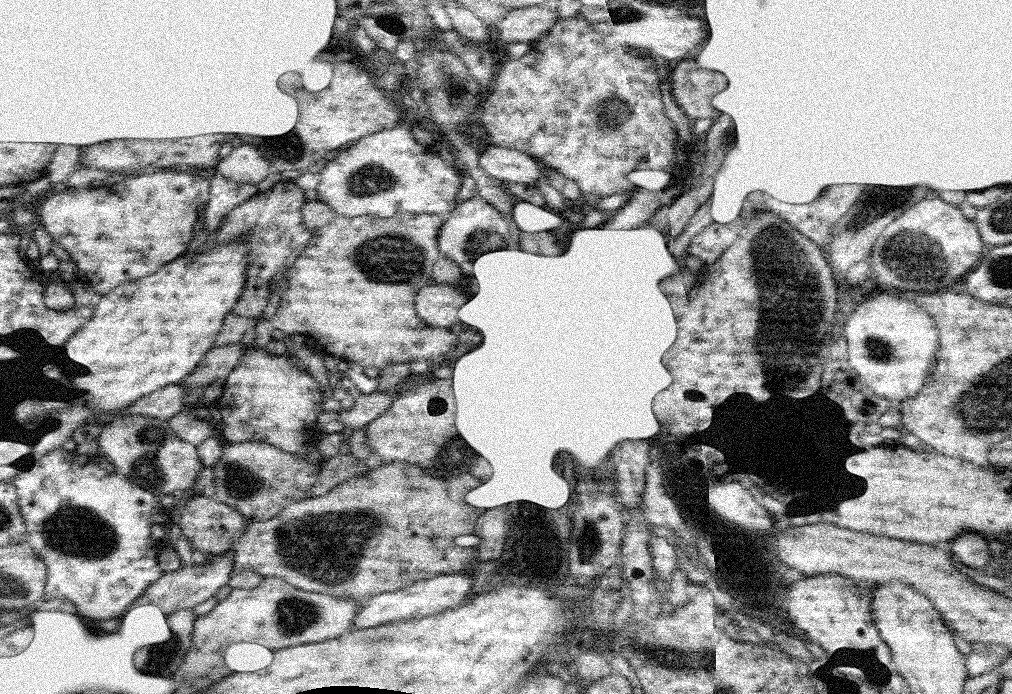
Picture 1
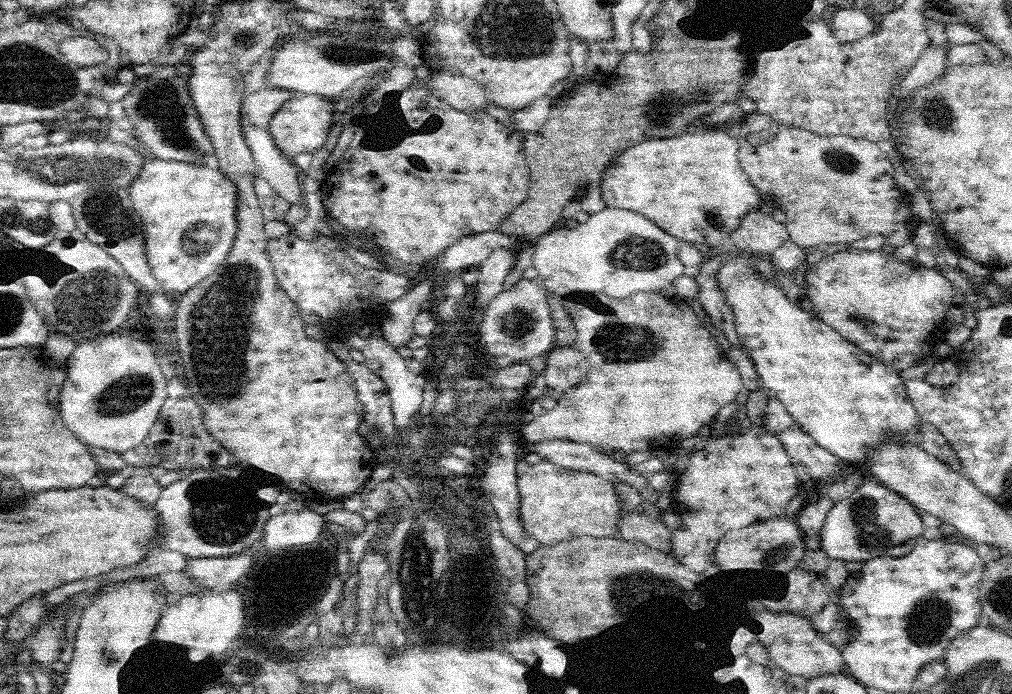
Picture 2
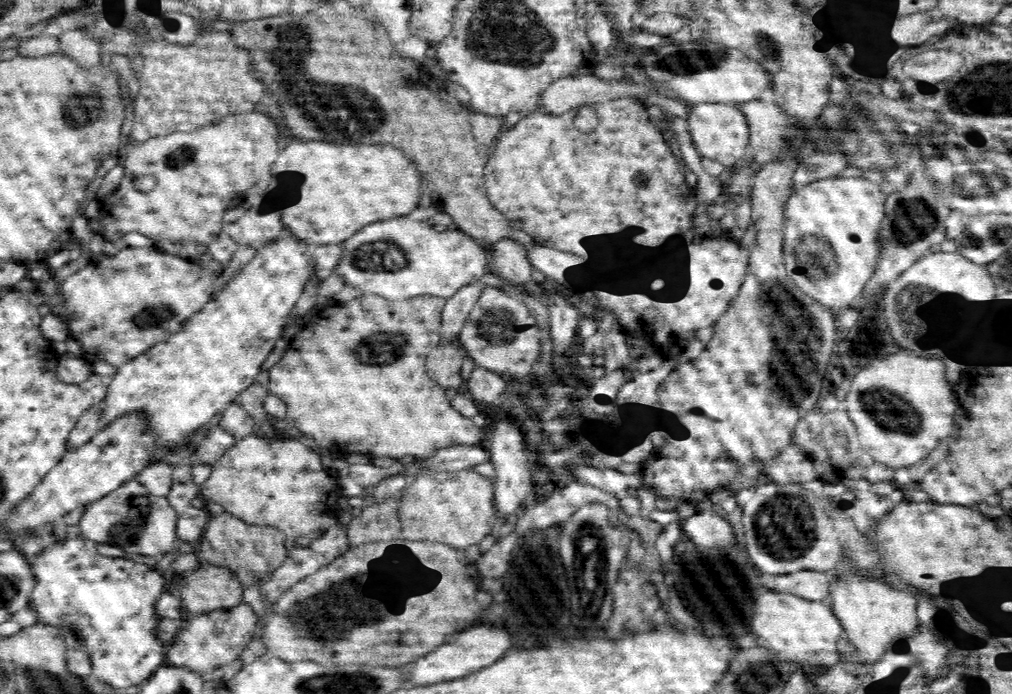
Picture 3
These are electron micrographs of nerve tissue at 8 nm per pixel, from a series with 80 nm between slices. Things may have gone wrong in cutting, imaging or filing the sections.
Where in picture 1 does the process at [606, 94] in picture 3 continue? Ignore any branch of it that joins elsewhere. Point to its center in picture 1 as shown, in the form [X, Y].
[522, 25]

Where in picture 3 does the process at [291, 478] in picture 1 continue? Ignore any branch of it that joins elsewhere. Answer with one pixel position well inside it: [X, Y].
[251, 552]

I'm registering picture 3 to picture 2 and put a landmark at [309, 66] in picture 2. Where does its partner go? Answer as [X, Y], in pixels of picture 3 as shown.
[705, 77]

